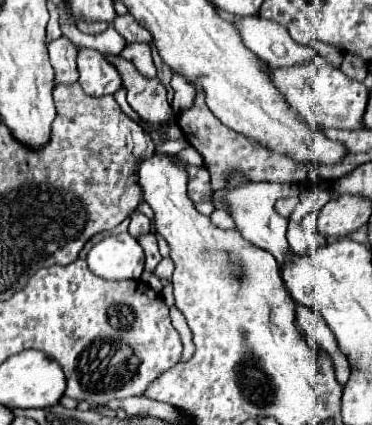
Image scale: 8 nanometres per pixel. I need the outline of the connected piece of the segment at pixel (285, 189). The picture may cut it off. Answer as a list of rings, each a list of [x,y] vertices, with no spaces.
[[[247,183],[247,185],[241,185],[241,187],[235,187],[235,189],[229,189],[227,193],[223,195],[217,195],[213,191],[211,195],[211,201],[215,203],[215,207],[223,207],[229,211],[229,215],[235,219],[235,225],[237,229],[243,233],[243,237],[247,241],[251,241],[253,245],[273,253],[273,257],[283,263],[285,257],[289,255],[289,249],[287,249],[287,239],[285,239],[285,233],[287,233],[287,219],[281,217],[275,209],[273,209],[273,203],[279,199],[279,197],[289,197],[293,193],[293,185],[289,183]]]

